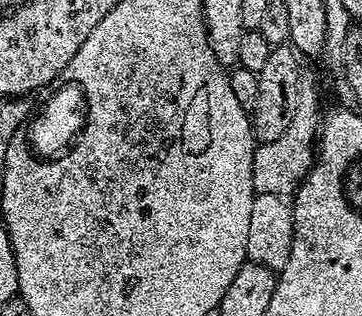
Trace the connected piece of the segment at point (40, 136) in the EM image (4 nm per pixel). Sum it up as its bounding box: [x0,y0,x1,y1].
[19,81,91,165]

